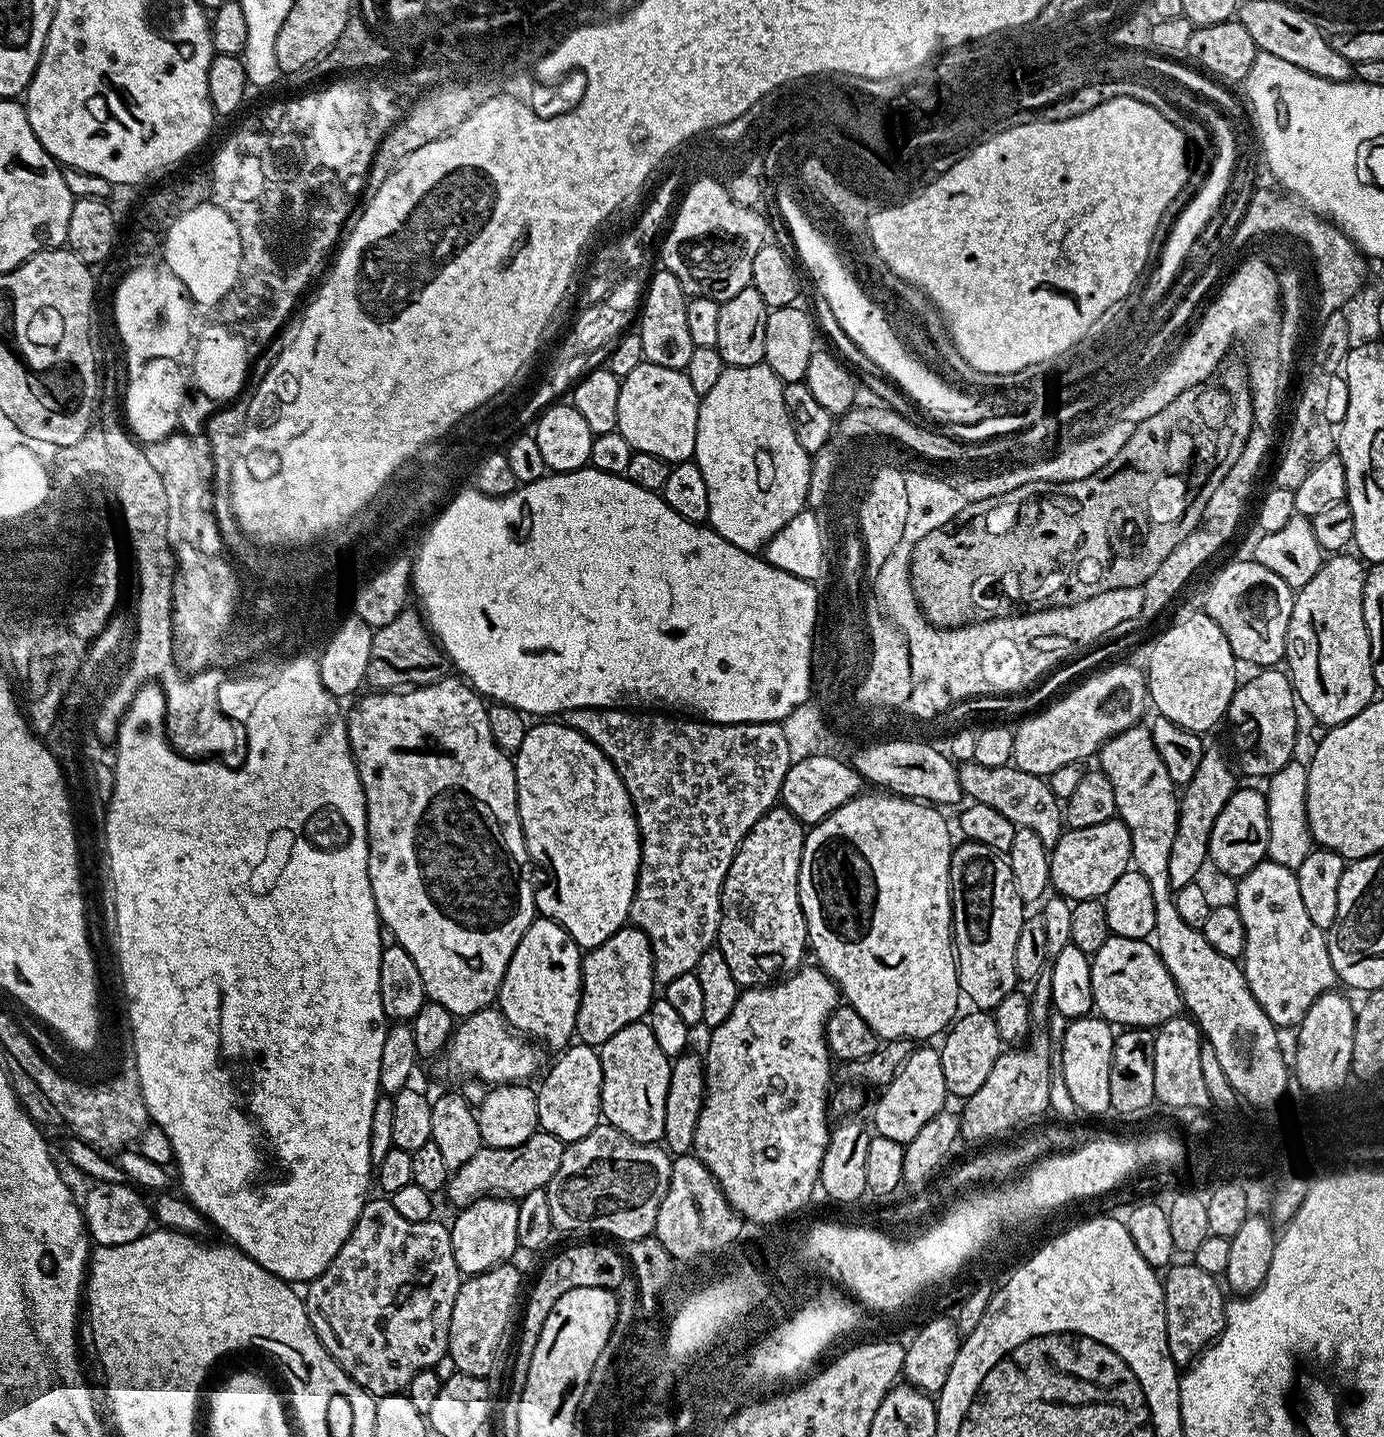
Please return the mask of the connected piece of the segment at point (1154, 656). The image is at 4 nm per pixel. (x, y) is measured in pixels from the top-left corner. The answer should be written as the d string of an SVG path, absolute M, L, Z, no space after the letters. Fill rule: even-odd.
M1197 610L1193 616L1172 624L1152 644L1148 652L1146 683L1151 707L1170 722L1191 732L1207 734L1228 715L1228 707L1238 687L1236 655L1226 642L1226 634L1207 612Z

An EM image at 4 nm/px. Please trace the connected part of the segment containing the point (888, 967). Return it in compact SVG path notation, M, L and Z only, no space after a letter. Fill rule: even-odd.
M868 790L855 796L850 802L838 806L819 824L807 829L804 849L800 859L800 905L808 927L808 942L811 955L816 955L815 963L836 983L837 989L846 1001L847 1007L858 1010L881 1040L906 1039L913 1042L928 1042L931 1036L939 1037L957 1019L956 1007L962 1004L960 976L956 973L956 949L952 943L952 891L950 890L950 858L954 847L952 832L944 821L939 807L895 794L885 794L880 790Z

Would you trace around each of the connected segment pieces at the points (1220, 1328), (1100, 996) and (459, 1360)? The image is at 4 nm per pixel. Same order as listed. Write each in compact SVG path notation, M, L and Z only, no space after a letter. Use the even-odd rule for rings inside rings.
M1195 1262L1173 1263L1163 1273L1162 1283L1166 1310L1166 1346L1173 1362L1178 1366L1188 1366L1209 1344L1215 1344L1224 1331L1225 1289L1215 1275L1202 1270Z
M1109 935L1102 946L1102 950L1091 953L1092 969L1090 970L1090 986L1092 987L1092 1002L1095 1011L1109 1025L1122 1024L1125 1029L1155 1029L1165 1024L1170 1018L1181 1015L1182 1001L1180 991L1170 978L1162 958L1157 954L1155 947L1148 940L1135 940Z
M515 1263L495 1264L490 1270L477 1272L460 1281L460 1292L454 1298L454 1310L448 1327L448 1354L452 1368L467 1376L491 1377L500 1343L508 1332L512 1311L517 1311L516 1295L520 1292L520 1272Z

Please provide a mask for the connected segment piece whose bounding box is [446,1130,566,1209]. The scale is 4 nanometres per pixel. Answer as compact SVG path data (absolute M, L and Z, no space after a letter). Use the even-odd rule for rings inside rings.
M543 1130L530 1134L530 1138L526 1138L526 1142L522 1142L518 1146L506 1146L505 1148L481 1146L478 1154L474 1154L474 1158L470 1158L470 1162L466 1162L466 1166L455 1169L449 1175L446 1197L448 1196L450 1203L456 1204L457 1209L473 1204L475 1200L480 1200L483 1196L502 1196L519 1202L526 1194L548 1187L550 1178L554 1178L554 1174L558 1174L558 1166L562 1166L562 1154L565 1147L563 1140L554 1138L554 1134Z

